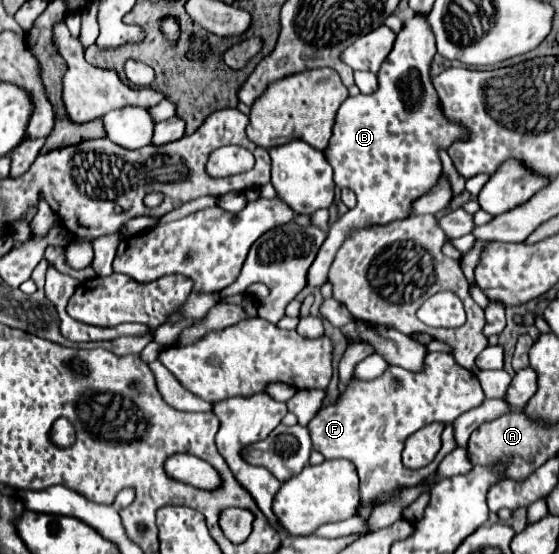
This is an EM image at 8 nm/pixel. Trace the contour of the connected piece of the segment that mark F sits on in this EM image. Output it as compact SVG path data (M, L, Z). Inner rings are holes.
M431 352L425 358L423 372L409 372L399 366L389 366L373 380L351 378L335 404L321 408L307 424L307 428L313 448L323 454L325 460L347 458L355 464L359 474L361 506L375 506L381 496L405 486L417 486L429 478L439 462L457 448L451 426L453 420L463 412L477 408L483 400L485 394L473 372L459 366L449 354ZM429 422L447 422L439 454L425 468L405 468L401 462L401 452L407 436L427 426Z

